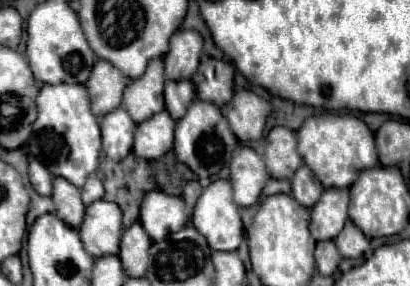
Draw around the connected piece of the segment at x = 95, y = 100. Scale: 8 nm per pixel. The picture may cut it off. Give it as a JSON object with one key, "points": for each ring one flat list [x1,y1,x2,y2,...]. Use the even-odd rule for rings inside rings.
{"points":[[98,60,86,82,90,104,92,104,92,114,104,116,116,110,122,102,122,92,126,84,128,84,128,78,120,74,120,70,116,70,110,62]]}

